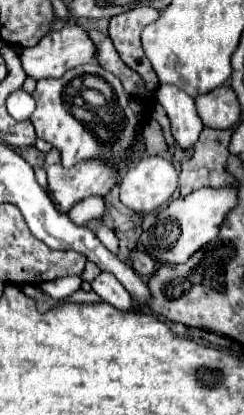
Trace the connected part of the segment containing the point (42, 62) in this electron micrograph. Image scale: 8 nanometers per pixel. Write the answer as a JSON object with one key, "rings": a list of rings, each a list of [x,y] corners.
{"rings":[[[74,23],[64,25],[60,29],[52,29],[48,35],[44,35],[40,39],[40,43],[36,43],[34,47],[24,47],[20,51],[20,63],[22,69],[26,71],[28,77],[32,77],[34,81],[40,79],[52,79],[52,77],[62,77],[68,69],[84,65],[94,61],[94,47],[92,41],[88,39],[86,31]]]}

